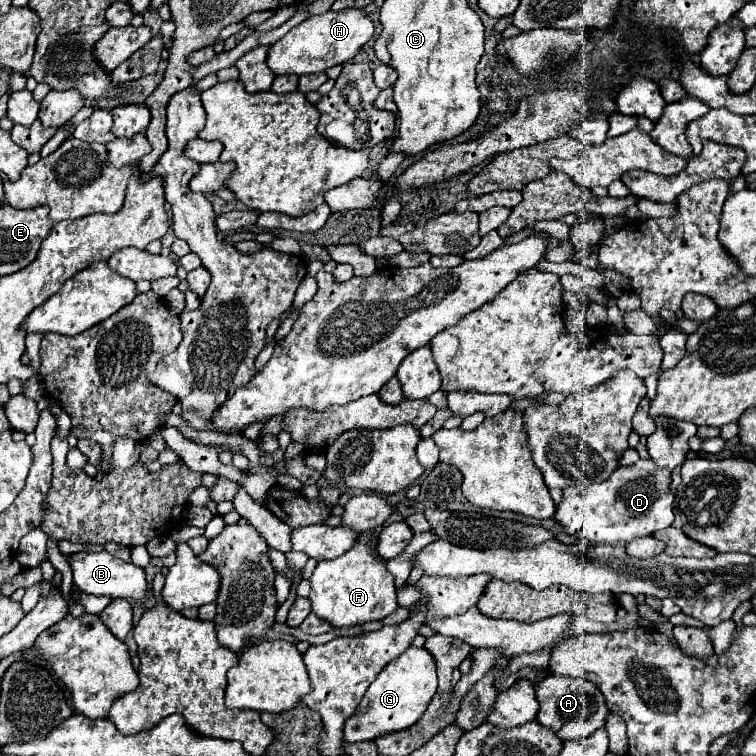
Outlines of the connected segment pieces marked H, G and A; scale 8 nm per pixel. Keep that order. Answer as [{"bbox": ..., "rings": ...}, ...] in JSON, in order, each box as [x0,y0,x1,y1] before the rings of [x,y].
[{"bbox":[268,9,374,75],"rings":[[[342,9],[308,17],[300,25],[292,27],[280,41],[270,45],[268,67],[276,75],[320,73],[326,71],[328,67],[350,61],[362,49],[362,45],[372,39],[372,35],[374,35],[374,23],[364,13],[364,9]]]},{"bbox":[344,647,438,741],"rings":[[[410,647],[406,649],[396,661],[388,663],[378,679],[368,687],[358,711],[346,721],[344,725],[344,739],[354,741],[370,741],[380,733],[400,731],[412,727],[422,713],[426,711],[428,703],[436,695],[438,675],[436,675],[436,661],[426,649]]]},{"bbox":[536,675,608,741],"rings":[[[548,675],[536,689],[536,699],[540,703],[536,721],[542,727],[552,729],[562,741],[574,741],[574,739],[582,739],[596,733],[600,727],[604,727],[608,717],[608,707],[604,703],[602,693],[598,691],[598,687],[594,687],[586,679]]]}]

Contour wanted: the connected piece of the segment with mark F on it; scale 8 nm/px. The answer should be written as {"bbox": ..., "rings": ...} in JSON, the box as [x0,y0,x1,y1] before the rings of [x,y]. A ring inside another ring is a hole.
{"bbox":[310,531,398,627],"rings":[[[362,531],[354,547],[348,549],[344,555],[330,561],[318,561],[310,577],[310,603],[316,615],[330,621],[334,627],[348,627],[374,619],[384,619],[398,607],[394,575],[390,575],[386,559],[374,551],[376,545],[378,543],[370,539],[370,531]]]}

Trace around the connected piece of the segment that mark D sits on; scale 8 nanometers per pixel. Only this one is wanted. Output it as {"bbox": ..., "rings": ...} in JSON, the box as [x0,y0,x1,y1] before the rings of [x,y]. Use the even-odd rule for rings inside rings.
{"bbox":[554,459,674,543],"rings":[[[640,459],[634,465],[618,467],[606,481],[590,487],[566,487],[554,519],[566,533],[584,537],[592,543],[630,543],[632,539],[666,529],[674,521],[674,495],[668,491],[670,475],[654,467],[652,459]]]}

